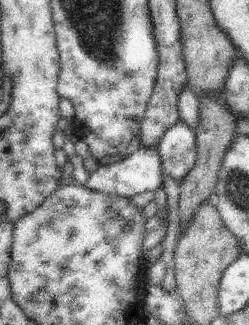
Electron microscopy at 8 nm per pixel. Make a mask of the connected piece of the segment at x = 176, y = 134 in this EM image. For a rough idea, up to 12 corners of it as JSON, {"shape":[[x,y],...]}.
{"shape":[[182,119],[160,144],[165,174],[180,183],[197,162],[196,132]]}

